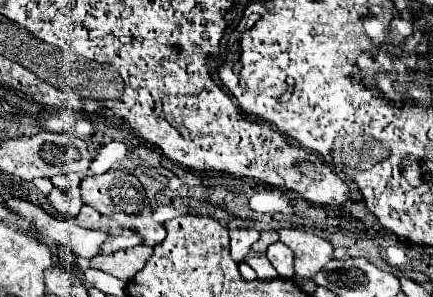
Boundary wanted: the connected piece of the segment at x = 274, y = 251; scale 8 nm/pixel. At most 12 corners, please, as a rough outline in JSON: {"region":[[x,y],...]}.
{"region":[[281,240],[265,256],[281,278],[293,276],[293,252]]}

